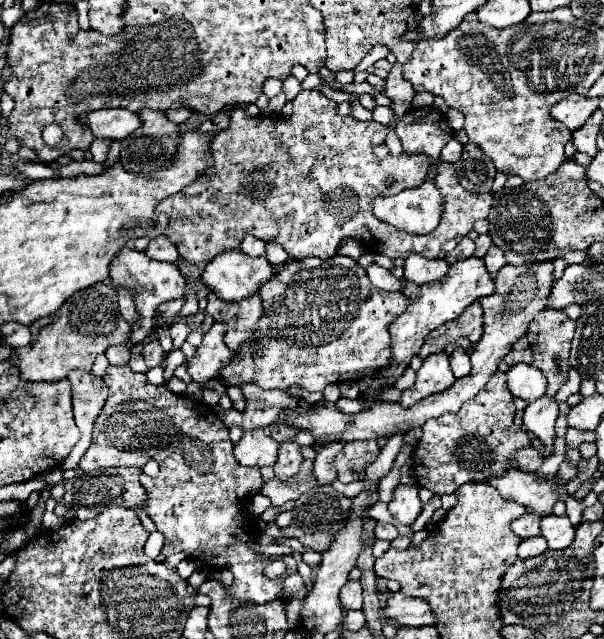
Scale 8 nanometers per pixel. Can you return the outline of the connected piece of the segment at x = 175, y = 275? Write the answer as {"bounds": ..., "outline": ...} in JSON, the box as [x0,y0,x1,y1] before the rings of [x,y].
{"bounds":[108,247,186,355],"outline":[[[124,247],[110,263],[110,275],[108,275],[110,285],[124,285],[136,301],[136,311],[140,313],[140,321],[132,325],[130,335],[130,352],[138,355],[146,343],[150,343],[155,338],[156,333],[156,307],[164,301],[178,299],[186,291],[186,279],[178,271],[176,263],[162,263],[162,261],[152,261],[144,251],[128,249]]]}

